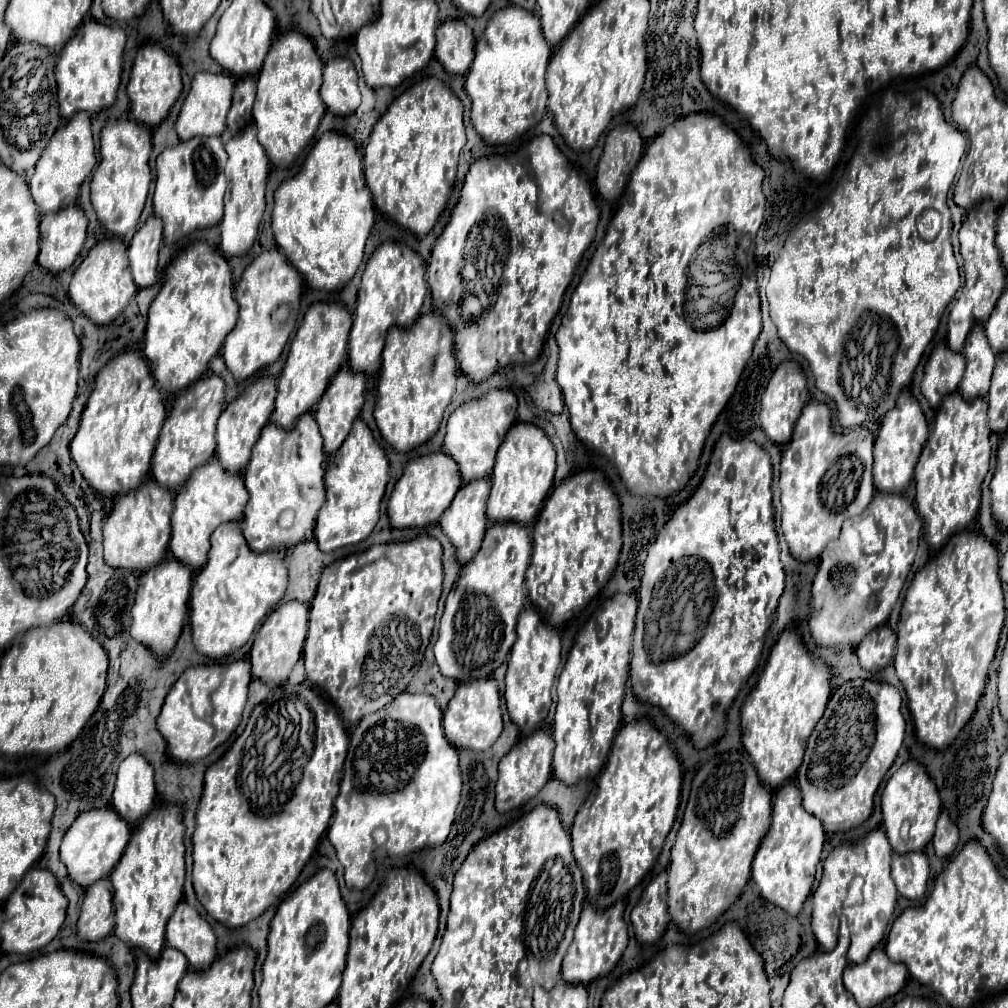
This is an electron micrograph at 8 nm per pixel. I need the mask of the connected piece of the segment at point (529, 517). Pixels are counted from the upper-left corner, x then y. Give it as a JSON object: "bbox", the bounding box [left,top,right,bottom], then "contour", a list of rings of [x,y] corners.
{"bbox":[486,423,556,525],"contour":[[[530,423],[512,425],[496,455],[486,515],[496,523],[502,521],[514,521],[522,525],[534,523],[552,489],[554,471],[556,471],[556,451],[546,433]]]}

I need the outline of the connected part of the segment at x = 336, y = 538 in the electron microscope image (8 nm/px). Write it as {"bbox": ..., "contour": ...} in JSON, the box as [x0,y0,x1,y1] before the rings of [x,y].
{"bbox":[316,419,390,553],"contour":[[[356,419],[348,443],[340,449],[336,459],[328,459],[326,465],[326,503],[318,513],[316,525],[316,545],[324,553],[332,553],[346,545],[356,545],[364,541],[378,523],[380,499],[384,495],[390,465],[380,445],[376,445],[372,431],[362,419]]]}

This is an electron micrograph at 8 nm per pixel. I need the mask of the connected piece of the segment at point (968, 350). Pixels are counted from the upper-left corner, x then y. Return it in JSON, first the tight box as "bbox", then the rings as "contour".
{"bbox":[960,325,996,401],"contour":[[[982,325],[970,331],[962,355],[966,359],[966,373],[960,383],[960,395],[968,401],[986,397],[990,389],[992,369],[996,363],[996,353],[988,347]]]}

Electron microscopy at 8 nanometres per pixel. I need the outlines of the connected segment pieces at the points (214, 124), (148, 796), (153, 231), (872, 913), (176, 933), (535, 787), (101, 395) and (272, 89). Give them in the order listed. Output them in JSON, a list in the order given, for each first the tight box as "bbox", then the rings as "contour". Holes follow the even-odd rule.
[{"bbox":[176,73,234,141],"contour":[[[196,73],[192,81],[192,89],[180,109],[176,131],[182,141],[202,135],[224,135],[226,133],[226,115],[232,105],[234,93],[234,79],[228,75],[214,75],[214,73]]]},{"bbox":[112,755,156,825],"contour":[[[130,755],[120,763],[112,807],[122,819],[136,825],[138,819],[152,811],[154,803],[156,789],[152,767],[142,755]]]},{"bbox":[128,215,162,289],"contour":[[[154,215],[144,223],[142,229],[136,231],[130,247],[128,247],[128,259],[130,269],[134,275],[134,283],[140,289],[152,287],[158,281],[158,249],[162,243],[162,227],[160,219]]]},{"bbox":[812,827,898,963],"contour":[[[882,827],[868,833],[858,843],[838,845],[826,857],[822,881],[812,895],[812,933],[822,951],[834,949],[838,941],[838,925],[842,915],[848,919],[850,937],[852,937],[848,949],[850,963],[864,963],[870,951],[880,945],[880,941],[886,935],[886,927],[888,921],[892,919],[892,913],[896,909],[896,899],[898,899],[898,891],[894,889],[890,877],[890,861],[892,861],[892,847]],[[846,891],[848,891],[847,895]]]},{"bbox":[166,901,216,971],"contour":[[[184,901],[178,903],[166,925],[166,945],[182,951],[194,971],[206,971],[216,959],[216,937],[210,923]]]},{"bbox":[496,729,554,813],"contour":[[[540,729],[524,737],[508,755],[502,757],[498,767],[498,781],[496,781],[496,811],[498,813],[512,811],[524,805],[534,795],[538,795],[544,783],[552,777],[552,751],[554,751],[552,733]]]},{"bbox":[70,349,166,497],"contour":[[[136,349],[116,355],[116,359],[100,371],[84,409],[80,429],[70,443],[72,459],[88,485],[106,497],[138,489],[150,471],[150,461],[164,419],[166,407],[162,393],[160,387],[156,387],[144,357]]]},{"bbox":[254,31,326,167],"contour":[[[300,31],[280,35],[268,51],[268,59],[264,59],[264,71],[258,75],[258,93],[254,103],[258,141],[274,167],[290,167],[312,141],[318,123],[326,113],[324,103],[320,103],[320,85],[322,61],[314,43]]]}]

